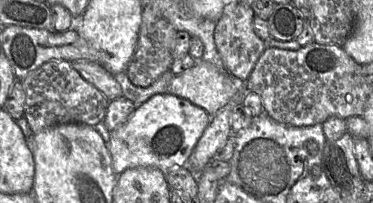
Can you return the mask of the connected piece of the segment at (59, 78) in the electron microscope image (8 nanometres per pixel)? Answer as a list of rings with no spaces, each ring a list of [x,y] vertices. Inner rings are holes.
[[[51,60],[20,80],[26,94],[24,117],[34,135],[62,124],[95,126],[104,120],[110,101],[86,81],[69,61]]]

